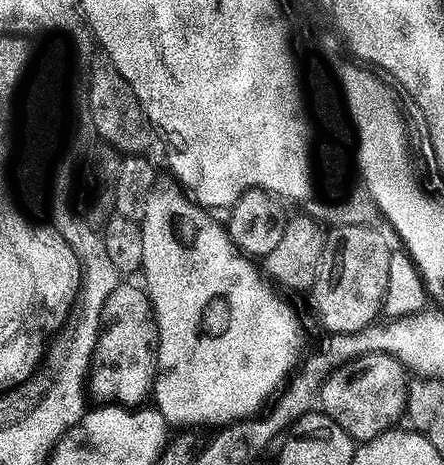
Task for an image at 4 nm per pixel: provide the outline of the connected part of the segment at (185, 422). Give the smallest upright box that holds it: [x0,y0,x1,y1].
[139,185,304,429]

